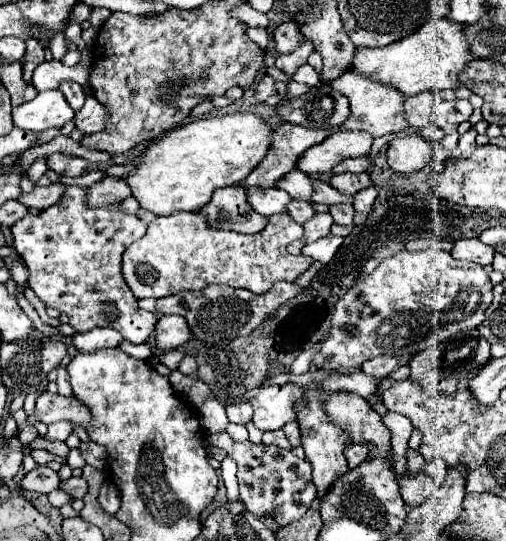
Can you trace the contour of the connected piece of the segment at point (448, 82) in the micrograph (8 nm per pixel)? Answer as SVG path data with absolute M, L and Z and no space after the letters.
M433 18L411 36L405 36L385 48L361 48L355 52L351 68L371 74L383 84L393 84L405 96L415 96L425 90L459 88L459 74L473 62L475 56L465 38L465 24L449 18Z

